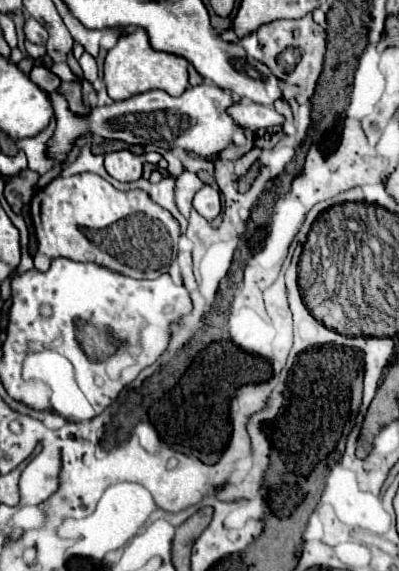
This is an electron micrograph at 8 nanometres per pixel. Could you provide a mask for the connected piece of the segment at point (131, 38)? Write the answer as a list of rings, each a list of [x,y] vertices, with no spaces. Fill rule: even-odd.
[[[131,28],[125,34],[121,34],[117,44],[107,52],[103,80],[109,98],[113,100],[125,100],[133,94],[141,94],[155,88],[165,90],[171,96],[181,96],[187,88],[187,64],[189,62],[183,56],[153,50],[147,32],[143,28]]]

